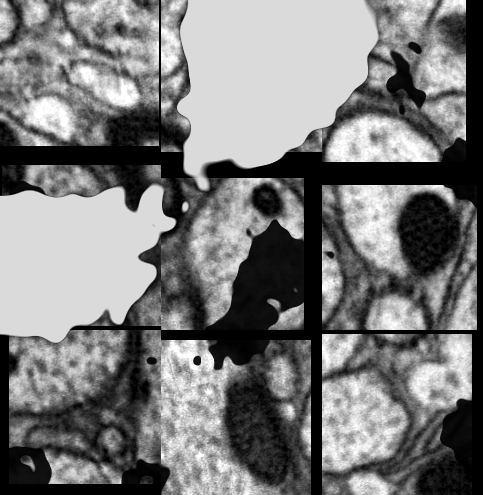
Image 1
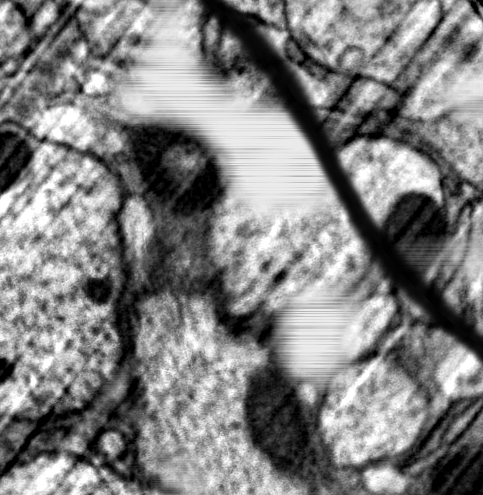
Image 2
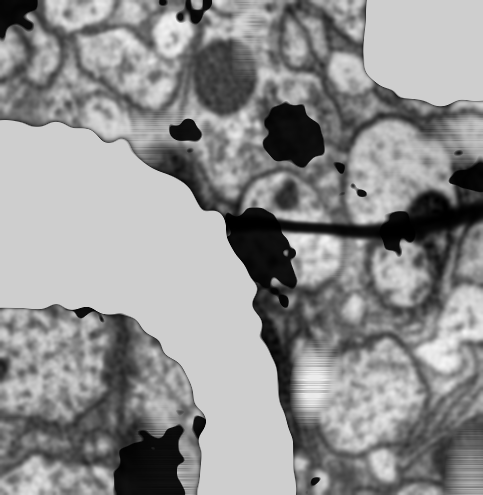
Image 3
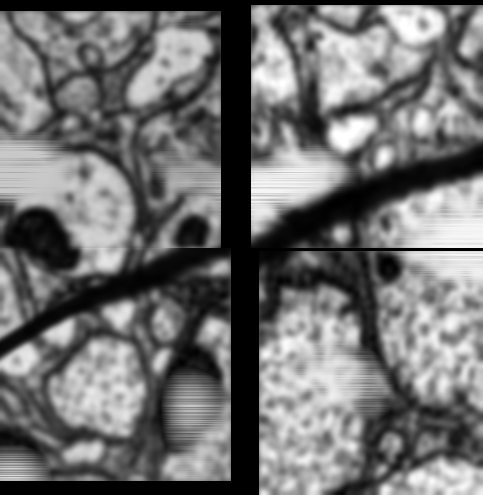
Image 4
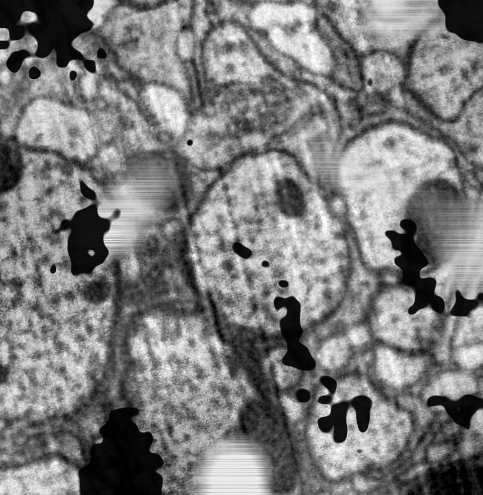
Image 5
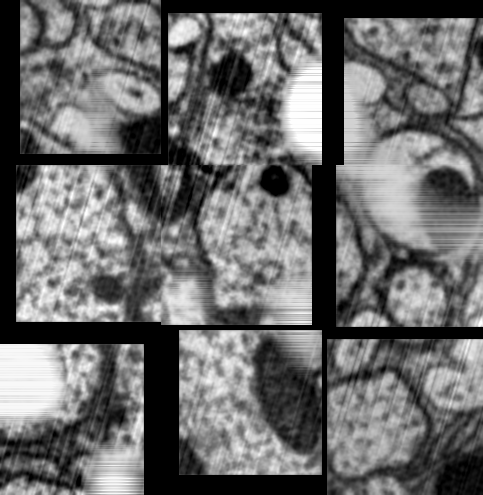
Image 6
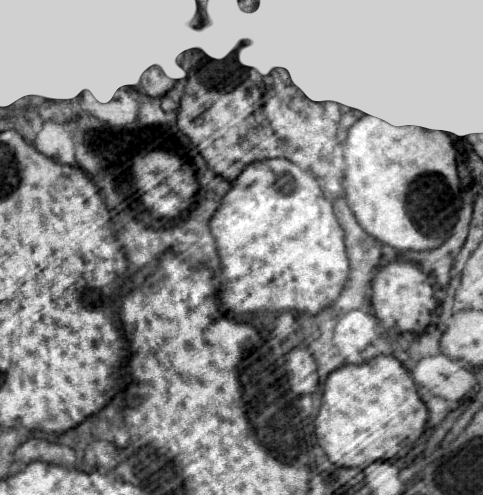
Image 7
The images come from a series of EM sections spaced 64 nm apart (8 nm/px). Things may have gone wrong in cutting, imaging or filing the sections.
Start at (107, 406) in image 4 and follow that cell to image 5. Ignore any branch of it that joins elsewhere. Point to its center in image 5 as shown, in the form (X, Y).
(352, 429)

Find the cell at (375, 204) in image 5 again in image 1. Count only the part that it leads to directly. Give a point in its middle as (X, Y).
(398, 204)

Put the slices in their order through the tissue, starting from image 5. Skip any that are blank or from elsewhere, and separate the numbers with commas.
5, 4, 2, 1, 6, 7, 3

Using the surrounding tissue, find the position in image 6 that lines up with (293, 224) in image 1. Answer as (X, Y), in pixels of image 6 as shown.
(300, 206)

